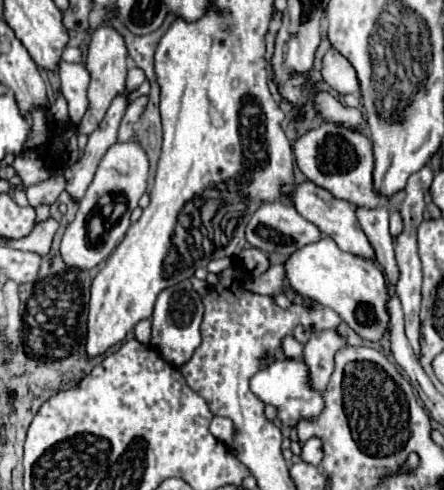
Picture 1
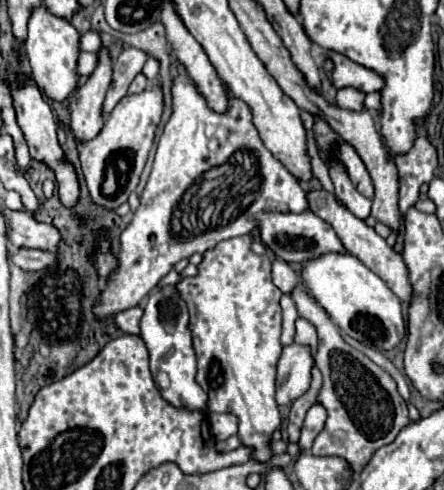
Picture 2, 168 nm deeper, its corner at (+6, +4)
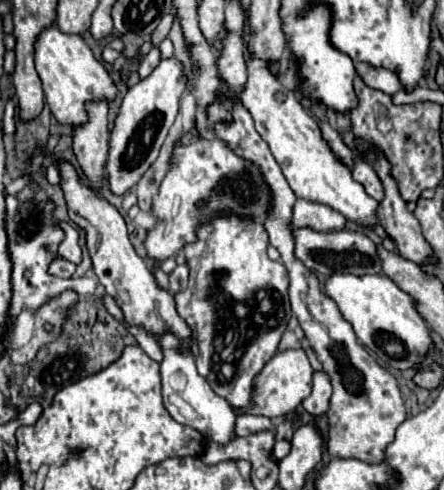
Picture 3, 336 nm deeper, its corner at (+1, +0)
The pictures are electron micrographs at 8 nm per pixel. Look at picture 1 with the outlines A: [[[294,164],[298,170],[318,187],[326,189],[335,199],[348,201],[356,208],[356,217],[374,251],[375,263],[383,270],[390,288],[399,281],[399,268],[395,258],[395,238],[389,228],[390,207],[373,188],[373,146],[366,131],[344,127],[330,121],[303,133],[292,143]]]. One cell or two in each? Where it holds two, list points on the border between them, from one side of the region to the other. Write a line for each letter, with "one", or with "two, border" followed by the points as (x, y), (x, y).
A: two, border (384, 204), (373, 208), (356, 208)

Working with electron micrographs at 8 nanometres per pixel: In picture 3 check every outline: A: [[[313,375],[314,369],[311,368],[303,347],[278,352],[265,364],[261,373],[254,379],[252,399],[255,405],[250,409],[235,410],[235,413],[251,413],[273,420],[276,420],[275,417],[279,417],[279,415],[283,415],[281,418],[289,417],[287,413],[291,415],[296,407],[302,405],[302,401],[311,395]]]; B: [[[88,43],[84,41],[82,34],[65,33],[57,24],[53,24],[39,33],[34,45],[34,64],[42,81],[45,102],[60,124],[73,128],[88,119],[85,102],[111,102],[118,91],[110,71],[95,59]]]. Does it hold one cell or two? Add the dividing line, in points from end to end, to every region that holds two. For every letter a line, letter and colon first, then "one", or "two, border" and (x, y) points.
A: one
B: one

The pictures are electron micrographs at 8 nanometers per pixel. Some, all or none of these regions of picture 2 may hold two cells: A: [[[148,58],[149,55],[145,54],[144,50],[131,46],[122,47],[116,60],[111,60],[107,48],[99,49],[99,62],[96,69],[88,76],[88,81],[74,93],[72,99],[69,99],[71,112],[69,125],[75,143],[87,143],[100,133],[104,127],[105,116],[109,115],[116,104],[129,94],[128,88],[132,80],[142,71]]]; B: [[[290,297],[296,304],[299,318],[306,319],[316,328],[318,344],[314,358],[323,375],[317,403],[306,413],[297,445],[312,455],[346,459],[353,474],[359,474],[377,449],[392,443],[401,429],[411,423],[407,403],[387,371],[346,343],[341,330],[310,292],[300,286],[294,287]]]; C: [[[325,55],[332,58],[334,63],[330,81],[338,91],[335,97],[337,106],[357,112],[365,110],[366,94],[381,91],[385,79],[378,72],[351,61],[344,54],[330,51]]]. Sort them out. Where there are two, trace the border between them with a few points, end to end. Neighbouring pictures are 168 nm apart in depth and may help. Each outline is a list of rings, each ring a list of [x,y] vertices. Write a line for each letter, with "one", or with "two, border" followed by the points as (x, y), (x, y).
A: two, border (113, 60), (111, 64), (111, 80), (102, 103), (104, 116)
B: two, border (317, 402), (323, 406), (326, 418), (323, 427), (317, 433), (308, 449), (309, 451)
C: two, border (337, 89), (344, 86), (354, 86), (366, 93)

